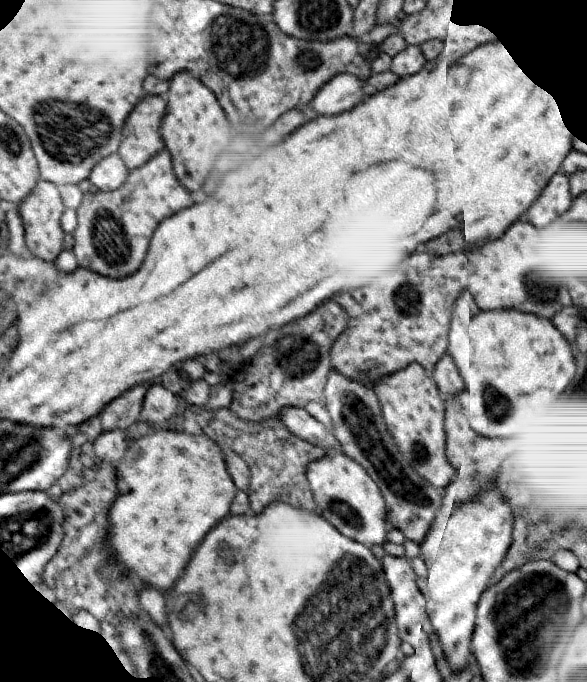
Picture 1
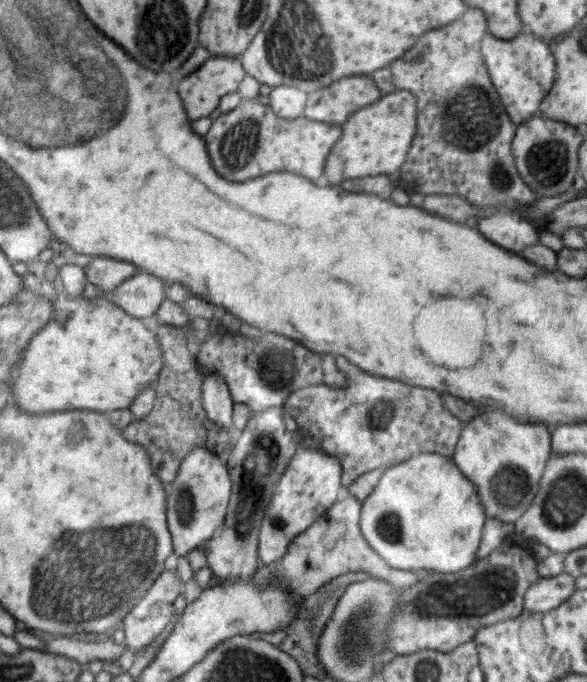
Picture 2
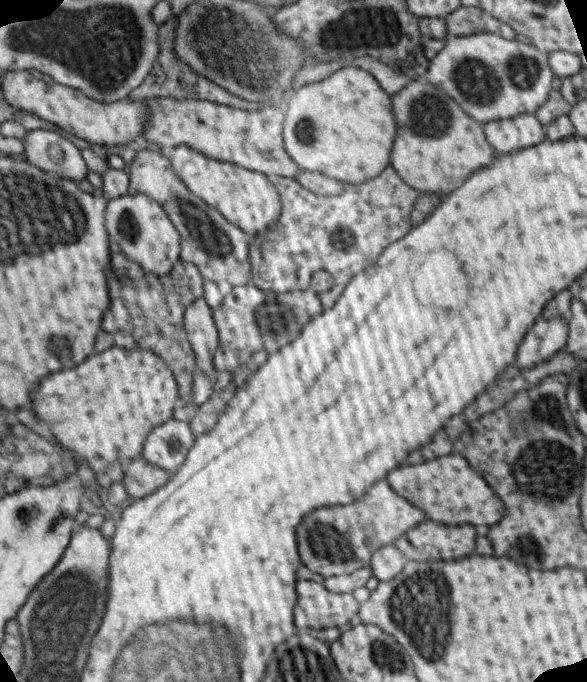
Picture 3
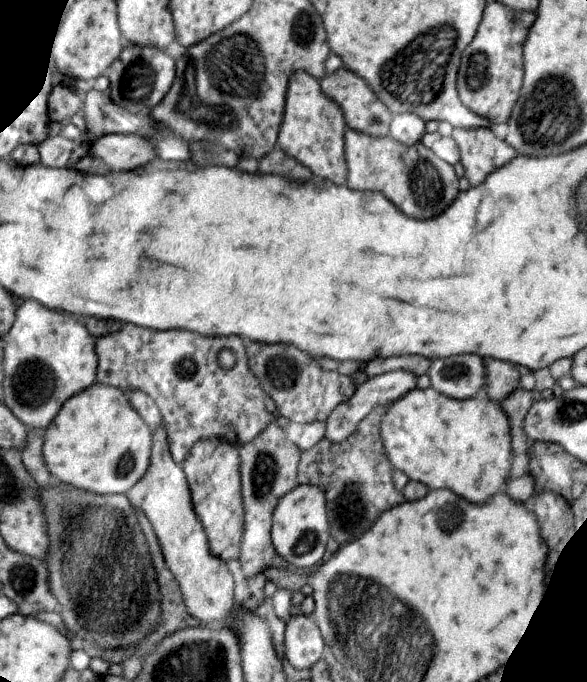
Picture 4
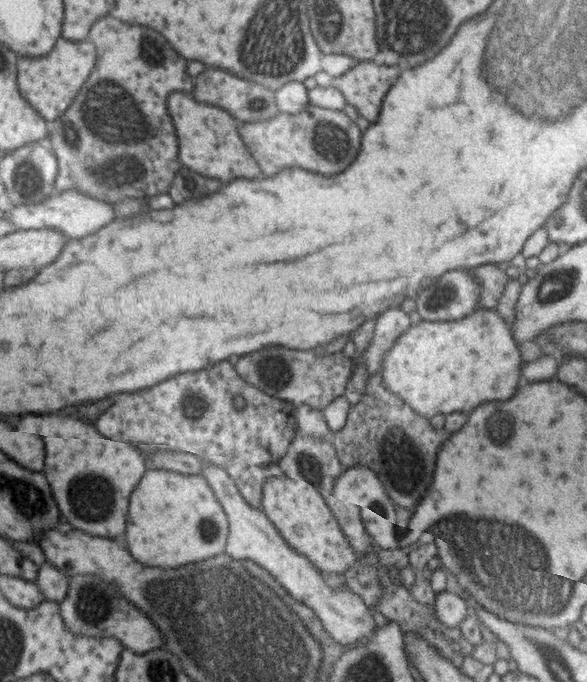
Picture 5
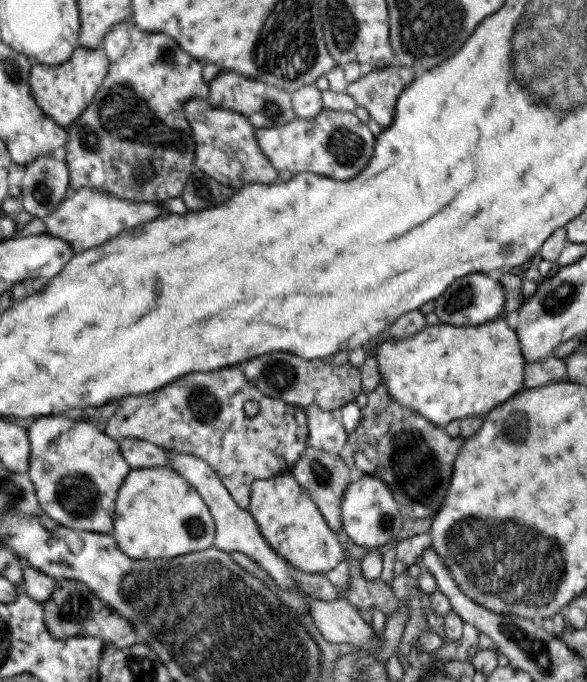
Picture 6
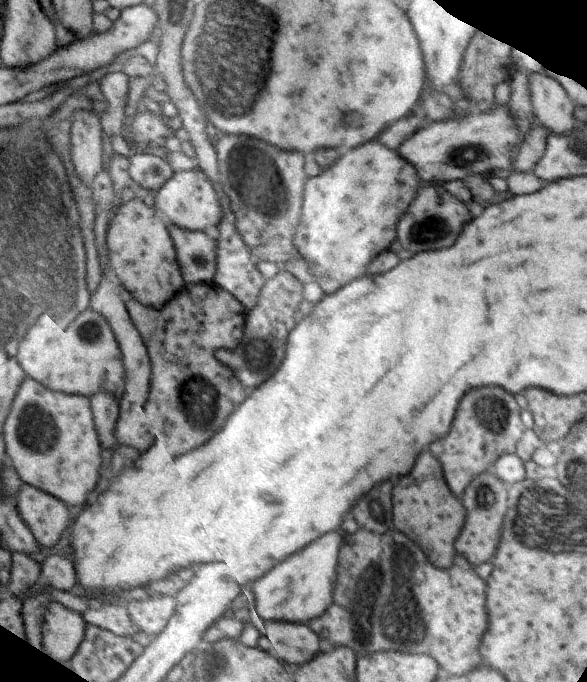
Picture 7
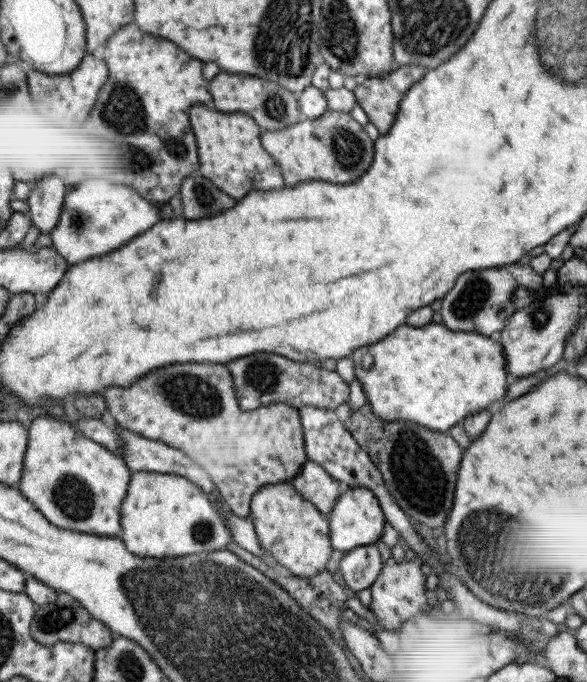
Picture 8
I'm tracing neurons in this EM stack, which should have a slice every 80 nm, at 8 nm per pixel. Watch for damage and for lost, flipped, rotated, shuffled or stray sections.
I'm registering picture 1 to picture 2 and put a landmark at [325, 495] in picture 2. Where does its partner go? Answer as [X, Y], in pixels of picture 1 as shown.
[432, 399]

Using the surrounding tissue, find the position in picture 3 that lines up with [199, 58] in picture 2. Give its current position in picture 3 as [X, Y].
[326, 637]

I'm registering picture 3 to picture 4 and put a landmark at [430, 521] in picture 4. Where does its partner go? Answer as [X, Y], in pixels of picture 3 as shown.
[68, 332]

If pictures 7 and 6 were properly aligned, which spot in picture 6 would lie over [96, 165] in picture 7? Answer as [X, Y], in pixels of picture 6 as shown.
[342, 614]

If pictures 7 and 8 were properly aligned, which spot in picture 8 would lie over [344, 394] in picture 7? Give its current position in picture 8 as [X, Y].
[283, 282]

